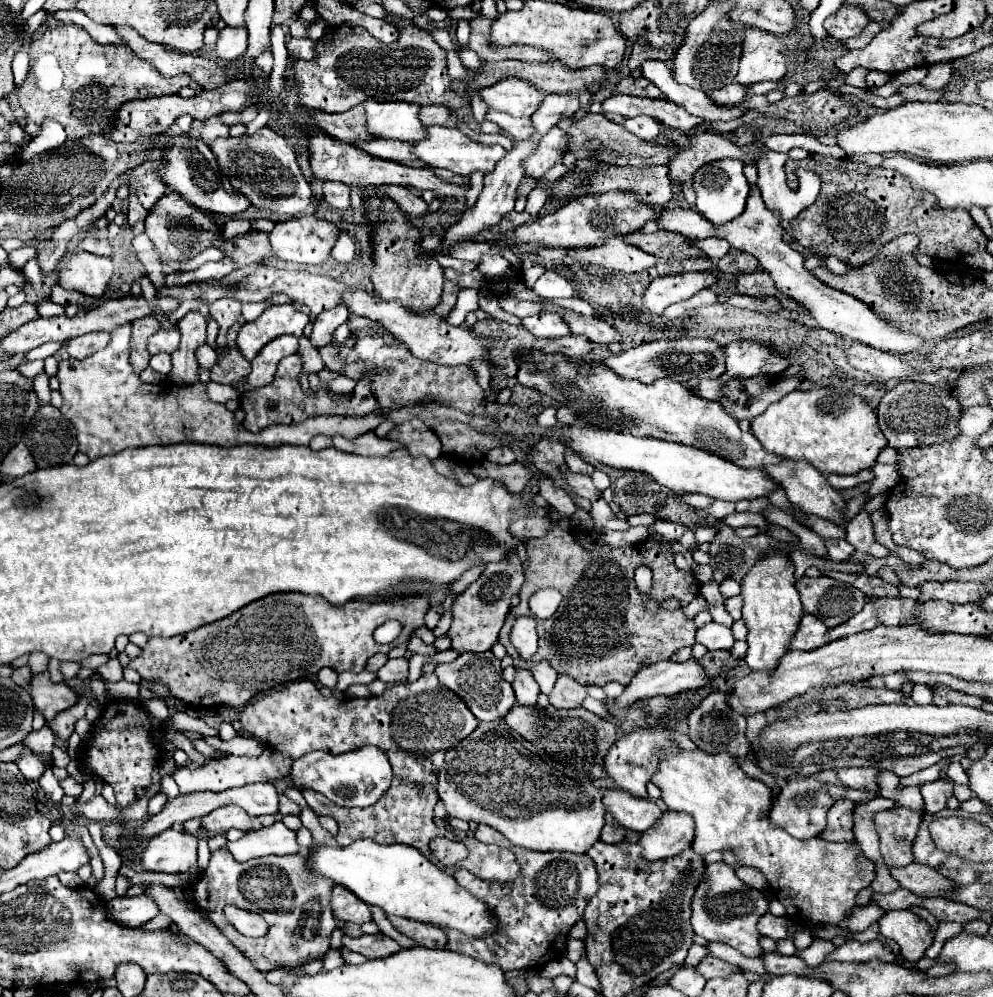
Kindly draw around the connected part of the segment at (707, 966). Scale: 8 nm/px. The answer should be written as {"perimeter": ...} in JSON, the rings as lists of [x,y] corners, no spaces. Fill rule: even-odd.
{"perimeter":[[[706,956],[706,958],[696,966],[696,970],[698,970],[706,980],[716,978],[716,976],[730,976],[730,974],[736,974],[736,972],[744,972],[742,968],[738,968],[738,966],[734,966],[734,964],[728,964],[728,962],[724,962],[724,960],[718,960],[718,958],[714,958],[714,956]]]}

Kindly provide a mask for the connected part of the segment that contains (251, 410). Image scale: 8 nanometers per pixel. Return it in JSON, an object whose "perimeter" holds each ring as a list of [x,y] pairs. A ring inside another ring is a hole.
{"perimeter":[[[298,354],[286,356],[286,358],[280,360],[272,384],[264,386],[264,388],[258,388],[258,390],[252,390],[252,392],[244,392],[240,396],[240,400],[242,400],[240,406],[246,412],[246,418],[244,418],[242,426],[256,434],[256,432],[260,432],[262,428],[266,428],[270,424],[302,422],[308,416],[320,416],[320,414],[324,414],[324,416],[364,416],[366,412],[376,410],[376,400],[374,400],[374,396],[370,392],[370,378],[362,378],[356,384],[356,390],[354,390],[350,402],[332,402],[332,398],[326,394],[326,388],[322,386],[320,378],[316,374],[308,376],[310,388],[316,392],[316,396],[304,394],[302,388],[300,388],[300,382],[298,382],[300,372],[302,372],[302,362],[298,358]]]}

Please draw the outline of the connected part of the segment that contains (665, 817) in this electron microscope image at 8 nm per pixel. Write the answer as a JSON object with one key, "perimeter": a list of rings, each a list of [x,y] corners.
{"perimeter":[[[666,810],[658,822],[642,834],[640,844],[644,848],[642,858],[664,860],[690,848],[694,840],[694,820],[686,812]]]}

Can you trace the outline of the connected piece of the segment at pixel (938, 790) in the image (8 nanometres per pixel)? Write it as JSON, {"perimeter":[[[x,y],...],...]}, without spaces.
{"perimeter":[[[934,780],[934,782],[924,782],[918,786],[920,788],[920,794],[924,798],[924,806],[926,806],[926,812],[930,814],[936,814],[940,812],[942,808],[946,808],[946,800],[954,794],[954,786],[948,784],[946,780]]]}

